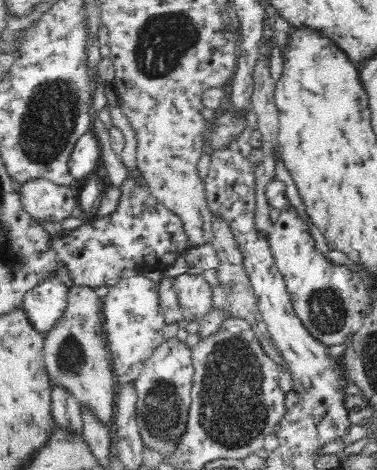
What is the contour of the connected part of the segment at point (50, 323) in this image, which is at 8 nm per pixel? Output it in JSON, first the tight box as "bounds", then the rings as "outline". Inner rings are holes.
{"bounds":[22,277,68,335],"outline":[[[49,277],[27,293],[22,309],[29,323],[42,335],[53,329],[68,307],[68,287],[60,278]]]}

